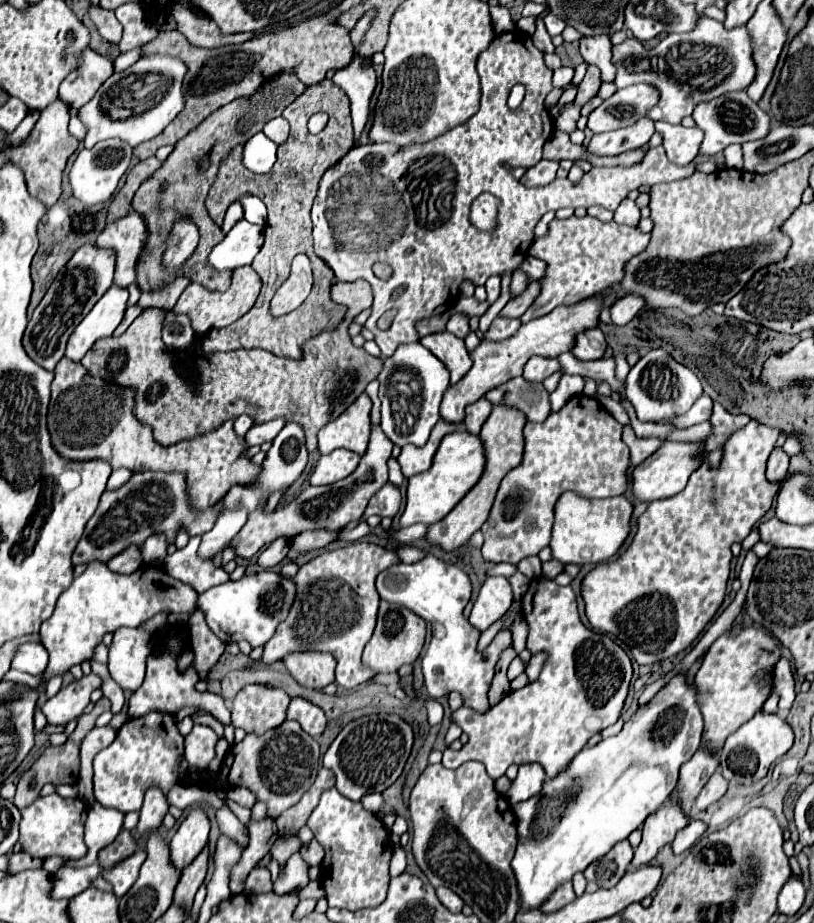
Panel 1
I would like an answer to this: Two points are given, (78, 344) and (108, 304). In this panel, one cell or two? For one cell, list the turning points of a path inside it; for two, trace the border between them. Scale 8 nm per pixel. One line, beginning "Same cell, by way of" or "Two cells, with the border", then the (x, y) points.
Same cell, by way of (78, 341), (100, 321)

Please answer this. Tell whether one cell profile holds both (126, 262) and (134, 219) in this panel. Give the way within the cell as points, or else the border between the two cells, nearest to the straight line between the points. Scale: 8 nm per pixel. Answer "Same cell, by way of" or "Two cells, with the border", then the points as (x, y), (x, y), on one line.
Same cell, by way of (134, 241)

